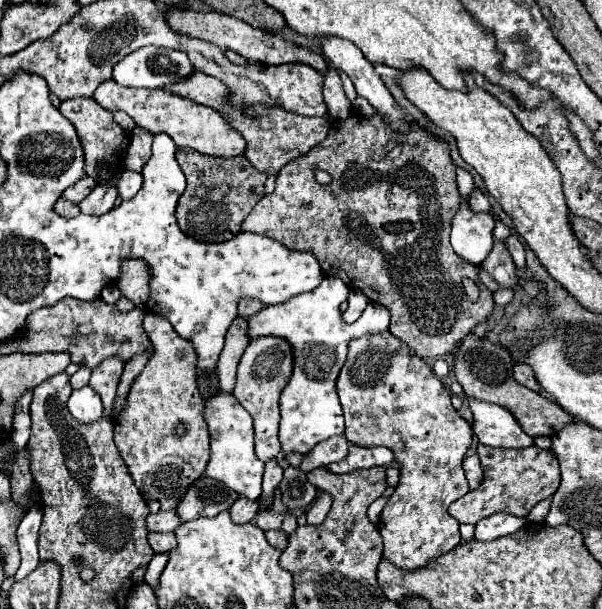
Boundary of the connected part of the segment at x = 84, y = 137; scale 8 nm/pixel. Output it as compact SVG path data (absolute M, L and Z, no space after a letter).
M70 98L60 104L60 112L74 124L80 142L86 154L86 174L98 180L98 166L108 166L110 170L118 170L122 166L122 158L128 150L130 138L128 134L112 120L112 112L104 110L94 98Z

